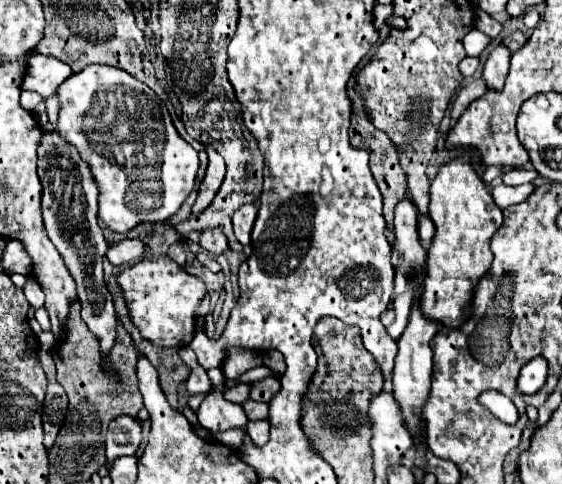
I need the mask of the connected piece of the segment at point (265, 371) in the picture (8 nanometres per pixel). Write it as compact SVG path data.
M261 365L257 368L245 372L237 380L229 380L229 379L226 380L228 387L232 387L242 382L255 382L268 377L276 377L276 375L273 374L272 371L267 366Z

